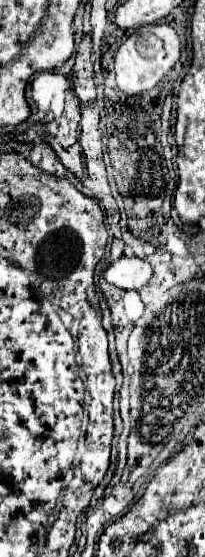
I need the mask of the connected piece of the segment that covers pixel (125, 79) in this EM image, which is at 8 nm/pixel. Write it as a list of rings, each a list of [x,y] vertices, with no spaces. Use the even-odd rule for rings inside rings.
[[[146,24],[138,30],[134,30],[126,42],[118,48],[118,54],[114,58],[116,68],[116,82],[118,88],[126,94],[142,94],[158,84],[160,78],[164,78],[172,66],[180,58],[180,38],[176,30],[168,24]]]

